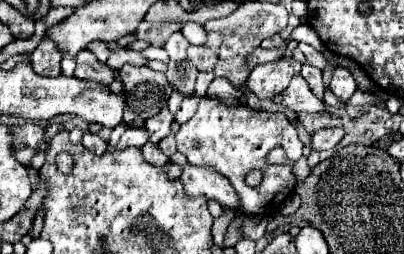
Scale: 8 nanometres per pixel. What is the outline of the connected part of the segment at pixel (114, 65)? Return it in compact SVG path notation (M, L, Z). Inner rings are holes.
M118 48L116 52L112 52L110 54L110 58L108 58L108 66L112 68L112 70L118 70L120 66L124 66L124 64L136 64L136 66L140 66L140 64L146 64L148 62L148 58L144 58L140 52L136 52L136 50L130 50L130 48Z

